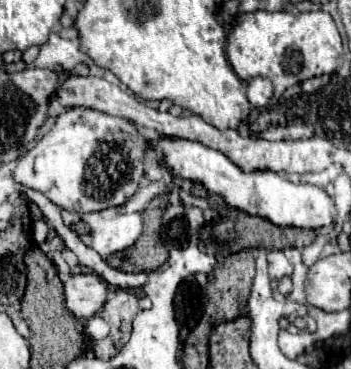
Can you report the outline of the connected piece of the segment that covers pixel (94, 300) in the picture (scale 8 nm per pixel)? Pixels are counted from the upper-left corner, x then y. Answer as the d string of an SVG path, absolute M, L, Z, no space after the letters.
M95 273L73 275L65 283L65 297L69 311L77 319L89 319L103 307L107 299L107 283Z

